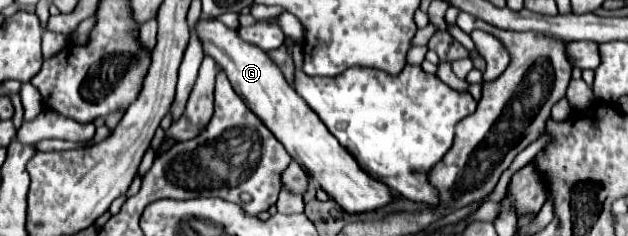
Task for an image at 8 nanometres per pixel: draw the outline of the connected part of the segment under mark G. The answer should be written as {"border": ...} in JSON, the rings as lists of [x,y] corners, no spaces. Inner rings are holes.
{"border":[[[201,16],[195,24],[195,34],[203,46],[203,54],[211,56],[219,70],[225,72],[233,90],[243,98],[247,108],[261,118],[261,122],[277,136],[285,146],[289,156],[311,176],[321,188],[345,210],[345,212],[365,212],[389,204],[389,188],[369,174],[365,174],[355,158],[329,134],[321,118],[309,110],[309,106],[295,94],[293,86],[283,78],[277,64],[267,52],[239,38],[237,30],[227,28],[215,18]]]}

